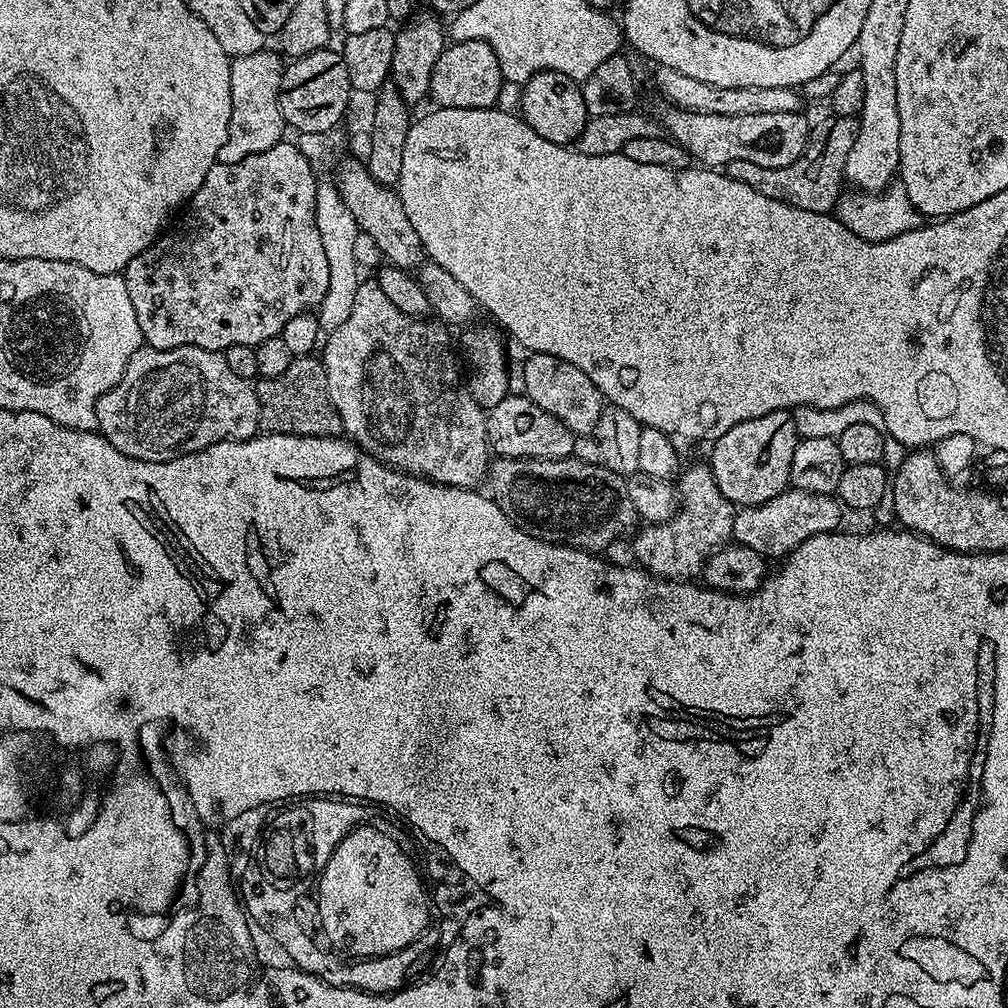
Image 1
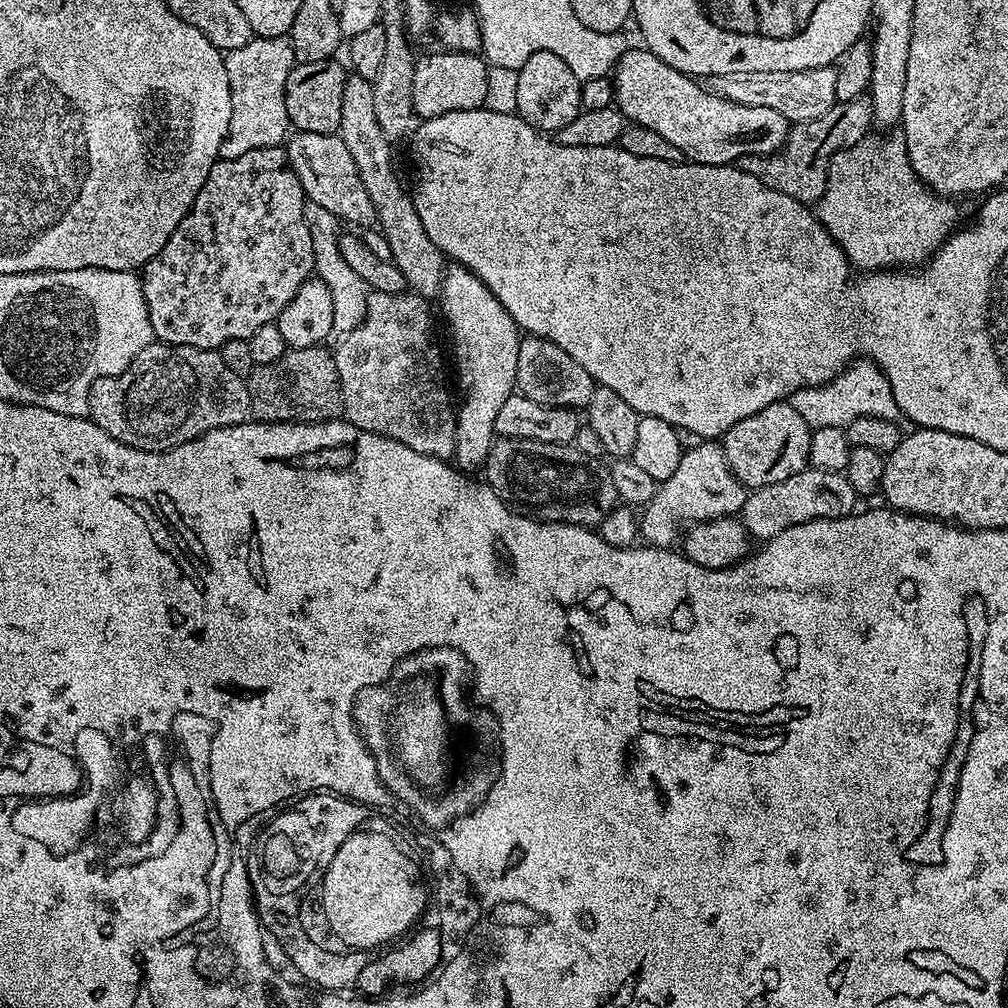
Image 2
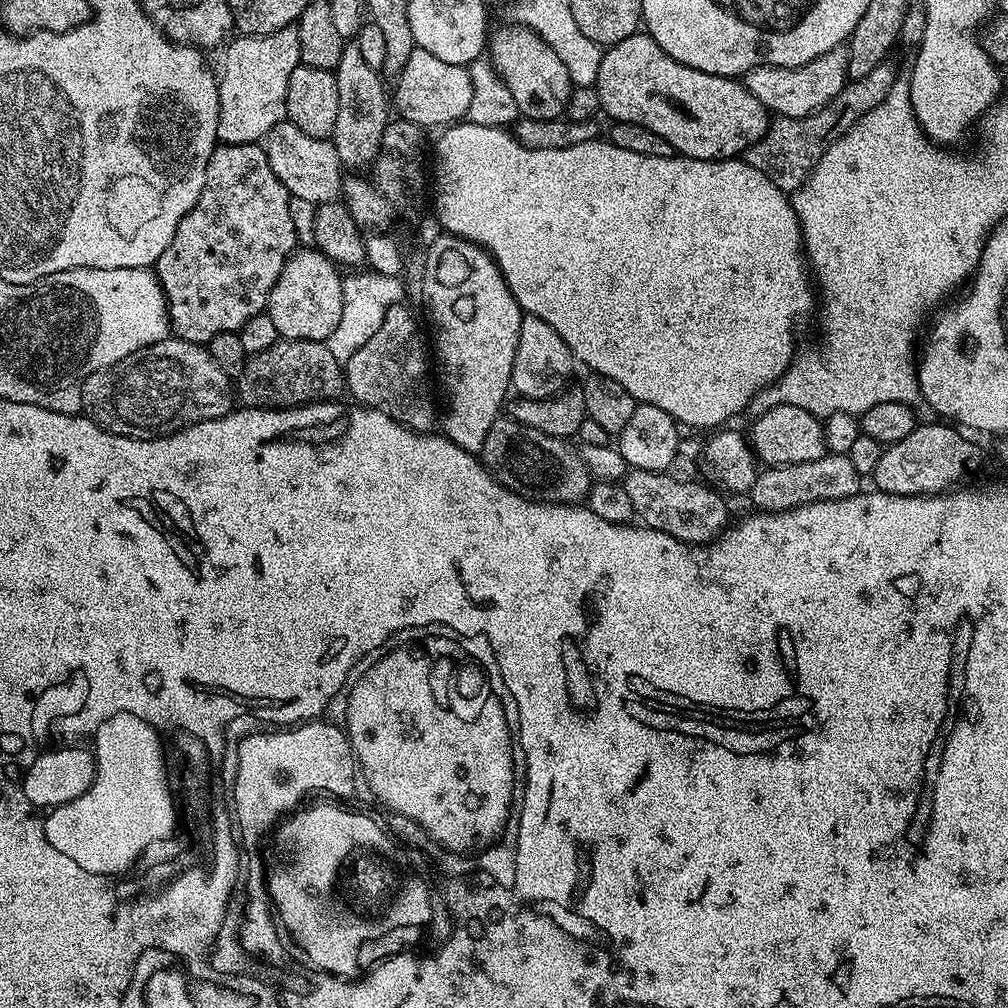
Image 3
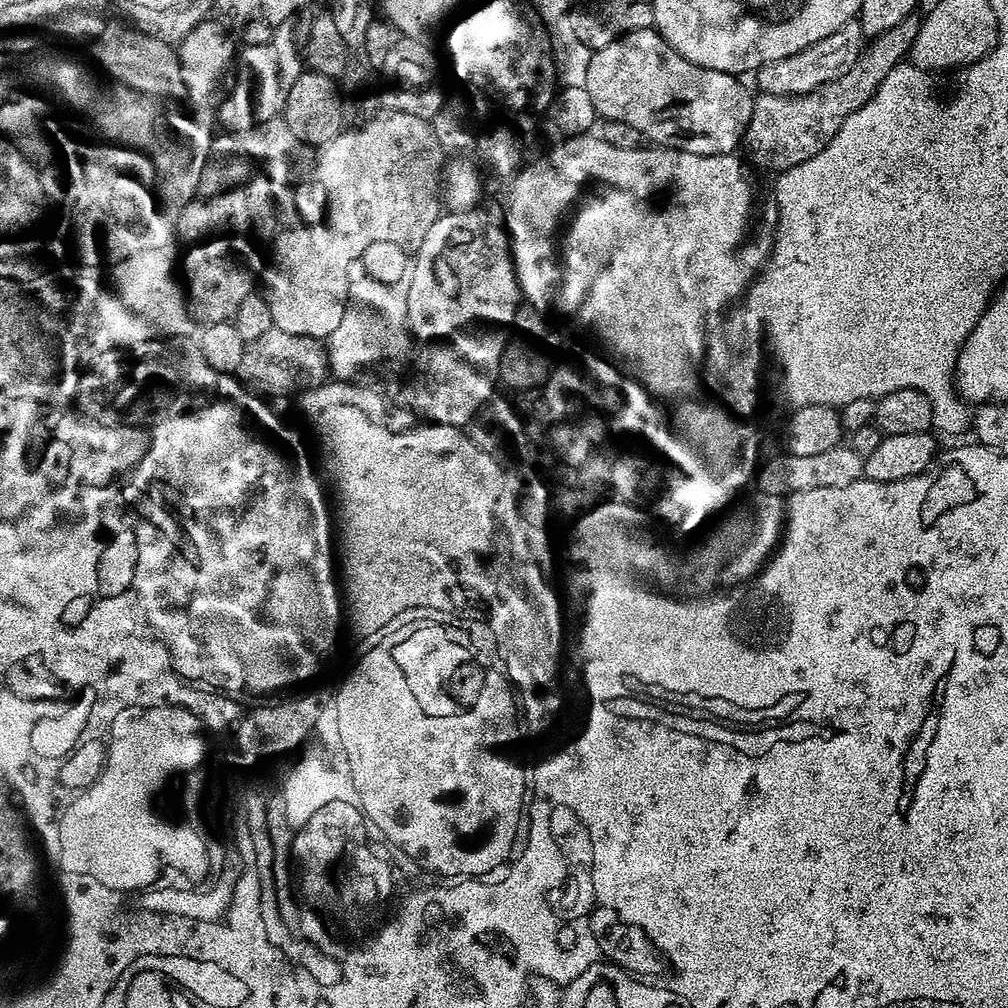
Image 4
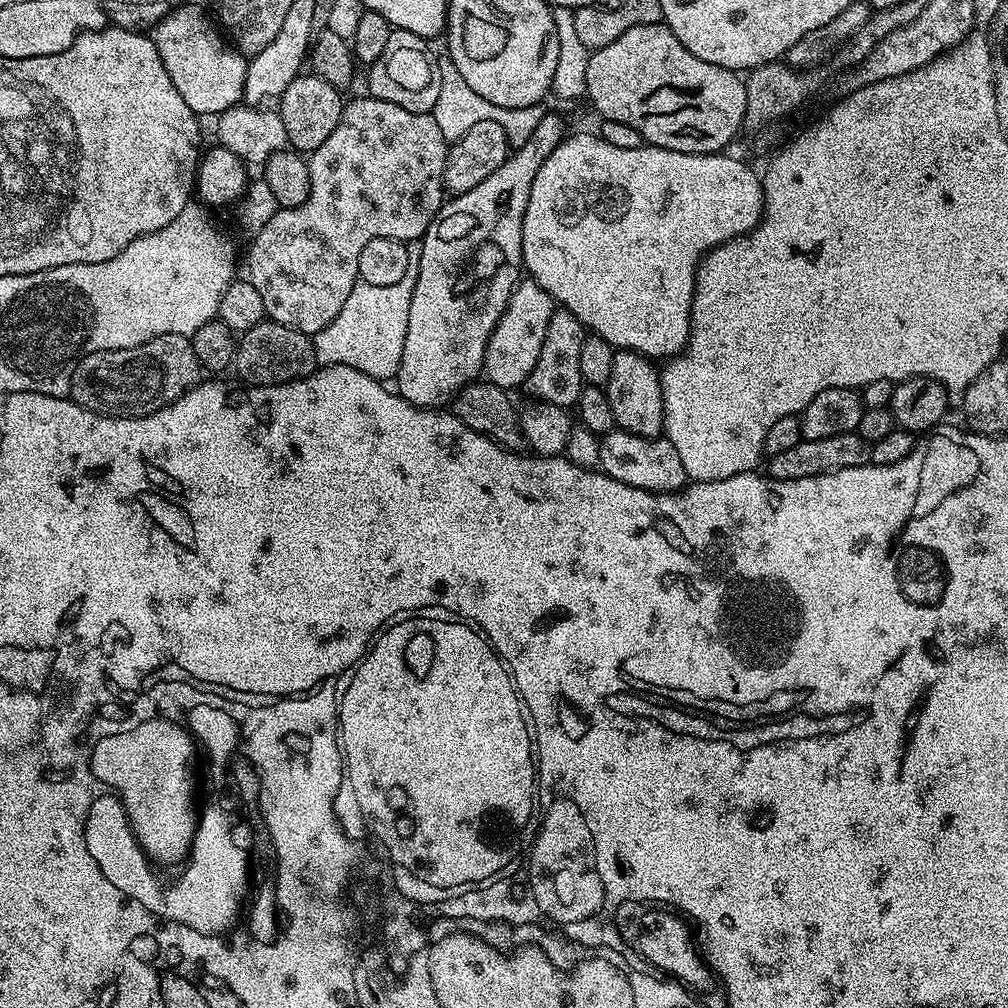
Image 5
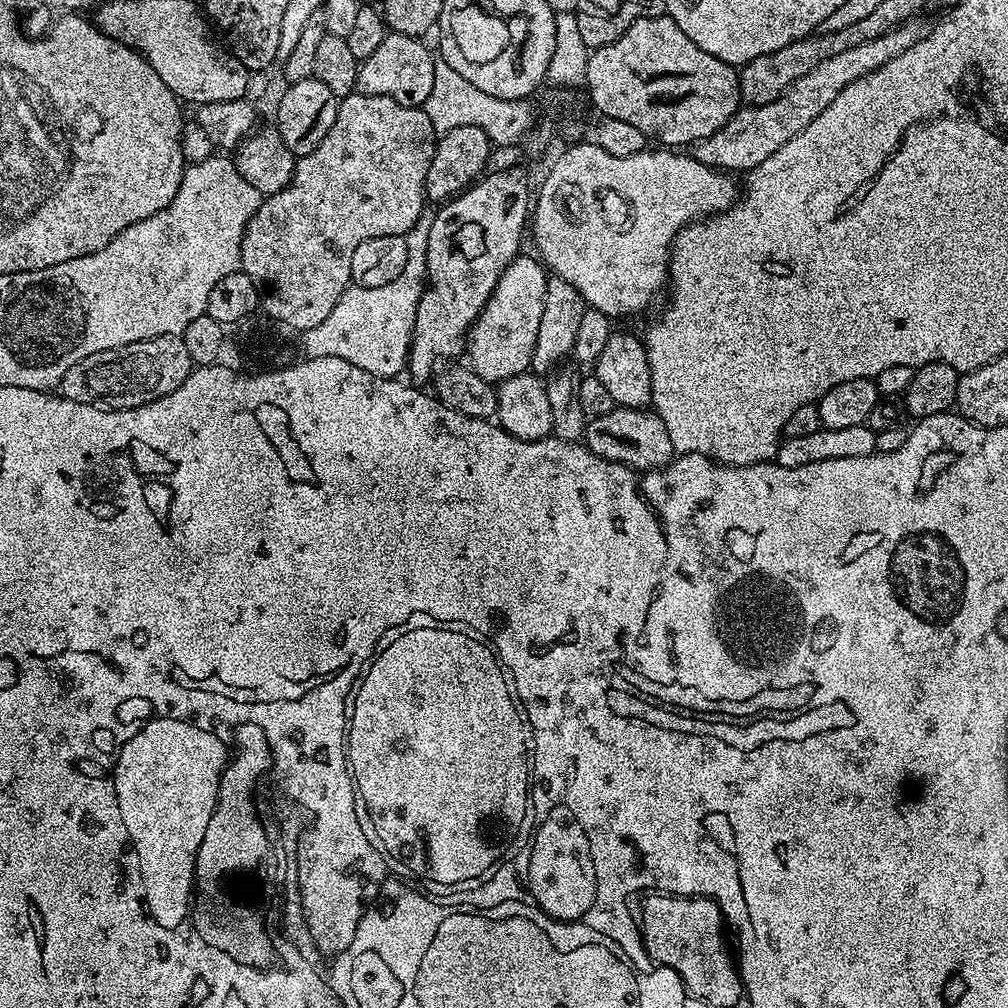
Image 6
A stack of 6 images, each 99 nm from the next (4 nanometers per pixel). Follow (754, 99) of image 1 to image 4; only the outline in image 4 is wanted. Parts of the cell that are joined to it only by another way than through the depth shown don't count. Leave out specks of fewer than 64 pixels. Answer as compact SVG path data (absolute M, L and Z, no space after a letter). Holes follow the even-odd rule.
M859 19L846 22L834 34L828 34L814 46L808 46L806 50L800 50L798 54L790 54L790 58L778 58L778 62L763 64L756 69L757 89L760 92L769 92L779 96L801 96L818 90L818 86L826 86L826 82L834 82L858 62L861 52L866 47L866 37Z

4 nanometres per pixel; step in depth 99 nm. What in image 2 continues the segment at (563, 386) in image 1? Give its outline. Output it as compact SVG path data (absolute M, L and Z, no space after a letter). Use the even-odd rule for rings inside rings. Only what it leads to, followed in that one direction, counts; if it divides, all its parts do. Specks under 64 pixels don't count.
M525 335L518 346L516 386L519 395L539 404L584 410L590 402L594 381L566 350L562 350L562 346L554 346L554 342L541 336Z

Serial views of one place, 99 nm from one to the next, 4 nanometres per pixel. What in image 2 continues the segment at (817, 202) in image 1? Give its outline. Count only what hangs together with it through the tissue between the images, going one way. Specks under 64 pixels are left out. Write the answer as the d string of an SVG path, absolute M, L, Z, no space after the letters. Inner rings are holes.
M867 95L842 100L826 110L822 118L808 120L804 124L792 124L784 147L779 152L769 156L744 156L738 161L738 166L746 174L754 174L754 178L770 186L770 190L778 190L778 194L786 194L789 198L812 206L826 190L832 157L865 140L871 128L874 128L872 101Z

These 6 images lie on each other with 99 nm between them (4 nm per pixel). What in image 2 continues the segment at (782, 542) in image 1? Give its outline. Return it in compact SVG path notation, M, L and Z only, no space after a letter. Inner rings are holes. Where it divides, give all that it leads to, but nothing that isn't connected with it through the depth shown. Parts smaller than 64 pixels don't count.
M803 468L798 474L790 474L783 482L773 482L771 486L751 489L744 503L742 519L749 537L763 542L772 540L782 530L798 526L811 520L829 520L839 516L850 516L857 511L858 497L854 486L843 472L831 472L821 468Z

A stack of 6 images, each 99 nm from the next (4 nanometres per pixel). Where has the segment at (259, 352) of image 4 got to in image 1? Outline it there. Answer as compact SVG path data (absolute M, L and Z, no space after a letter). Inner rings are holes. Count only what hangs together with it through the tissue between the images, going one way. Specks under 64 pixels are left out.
M315 355L295 357L283 374L278 374L278 378L261 379L255 390L260 403L260 426L265 433L281 432L291 436L340 436L343 433L342 418L338 410L334 410L334 402L330 402L330 386L326 386L323 359Z

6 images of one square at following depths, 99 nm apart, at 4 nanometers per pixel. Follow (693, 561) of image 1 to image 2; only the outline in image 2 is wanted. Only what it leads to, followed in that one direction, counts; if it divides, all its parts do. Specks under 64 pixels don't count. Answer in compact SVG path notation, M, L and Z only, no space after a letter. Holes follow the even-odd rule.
M696 442L693 448L681 451L674 474L659 481L654 498L643 505L638 516L639 539L653 548L672 548L675 540L677 543L681 539L685 526L743 513L748 493L749 489L728 465L728 455L719 443Z

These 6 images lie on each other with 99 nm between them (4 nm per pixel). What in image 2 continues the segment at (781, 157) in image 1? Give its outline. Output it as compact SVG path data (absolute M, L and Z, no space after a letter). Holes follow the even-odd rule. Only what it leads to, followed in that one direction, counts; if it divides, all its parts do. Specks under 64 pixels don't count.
M629 47L622 54L611 77L615 107L620 109L625 121L646 126L646 130L654 130L662 134L682 150L684 160L693 164L732 164L744 156L769 156L784 147L788 137L790 122L778 114L778 110L769 110L767 106L742 106L738 102L730 102L721 96L715 96L699 79L674 70L662 58L658 58L647 48Z

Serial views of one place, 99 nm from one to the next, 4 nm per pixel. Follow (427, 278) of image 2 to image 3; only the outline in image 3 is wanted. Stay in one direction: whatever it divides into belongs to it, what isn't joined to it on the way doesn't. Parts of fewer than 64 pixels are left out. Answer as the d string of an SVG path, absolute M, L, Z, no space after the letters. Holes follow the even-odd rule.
M354 46L342 50L342 59L334 71L338 82L338 119L334 121L330 137L332 145L338 150L338 158L345 169L371 169L380 154L384 131L390 122L390 94L384 90L385 77L369 66Z

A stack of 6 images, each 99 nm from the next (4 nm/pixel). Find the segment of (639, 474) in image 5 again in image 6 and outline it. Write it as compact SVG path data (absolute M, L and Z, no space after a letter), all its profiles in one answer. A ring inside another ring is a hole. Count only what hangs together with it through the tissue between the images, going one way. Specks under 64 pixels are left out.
M617 407L610 414L593 416L584 428L582 437L584 447L610 462L624 464L638 472L651 472L665 468L674 458L674 449L670 442L670 433L655 410L643 408Z

